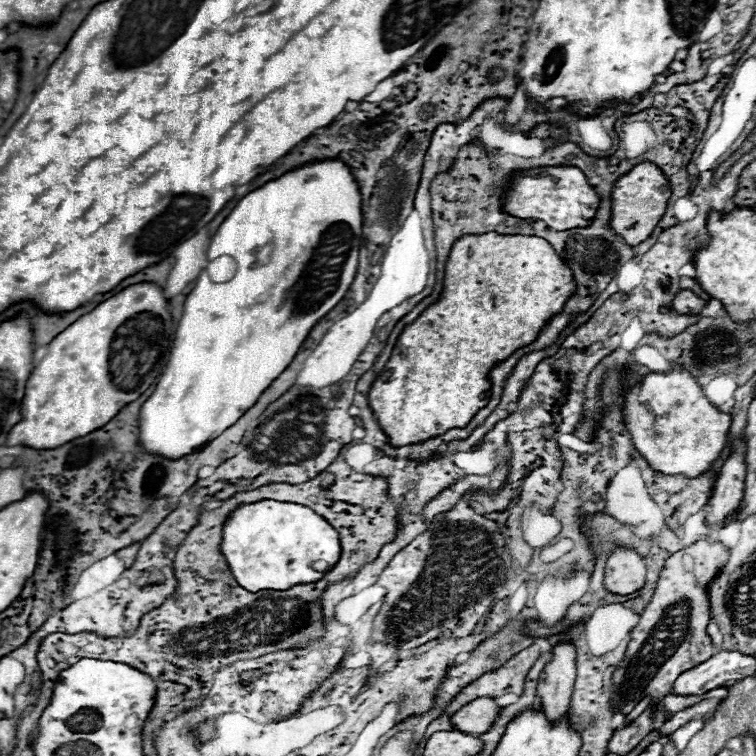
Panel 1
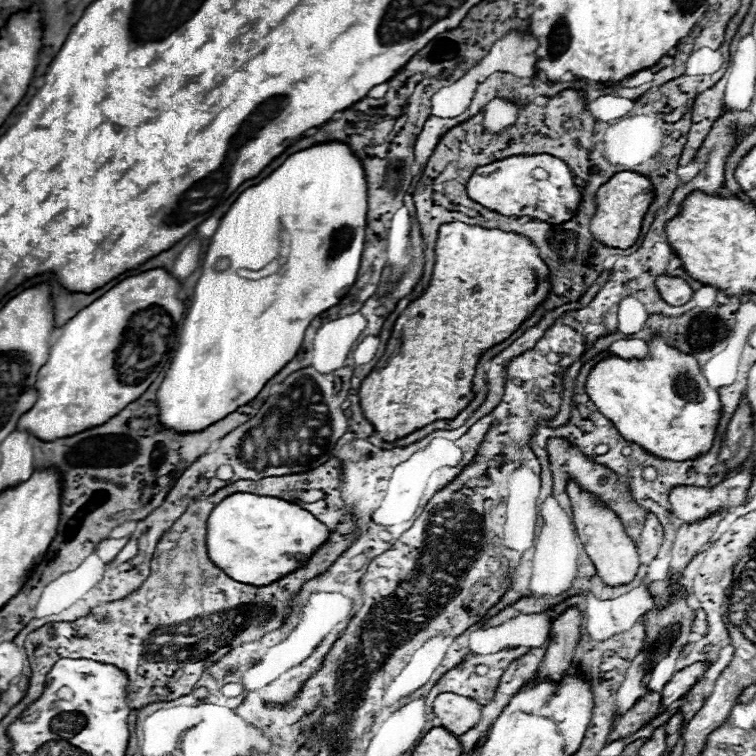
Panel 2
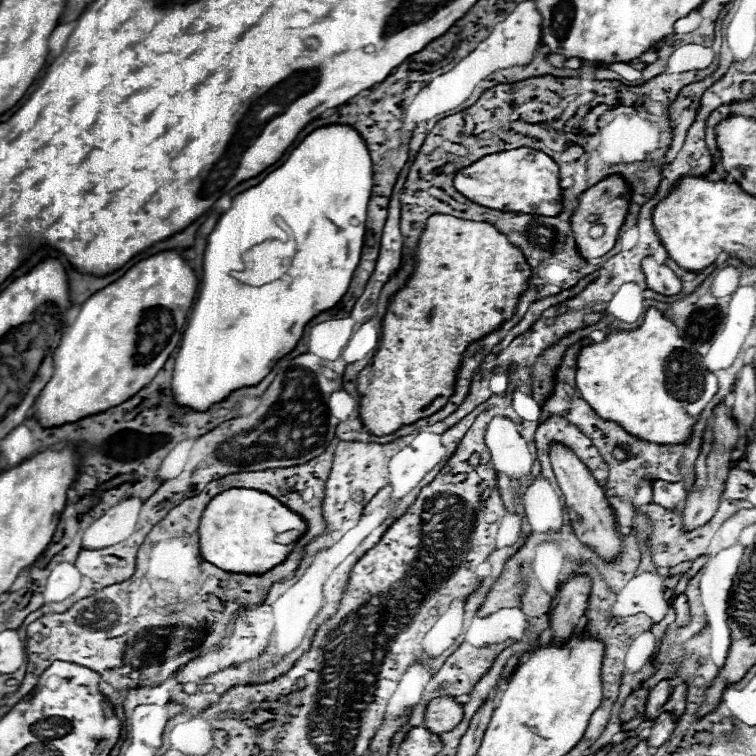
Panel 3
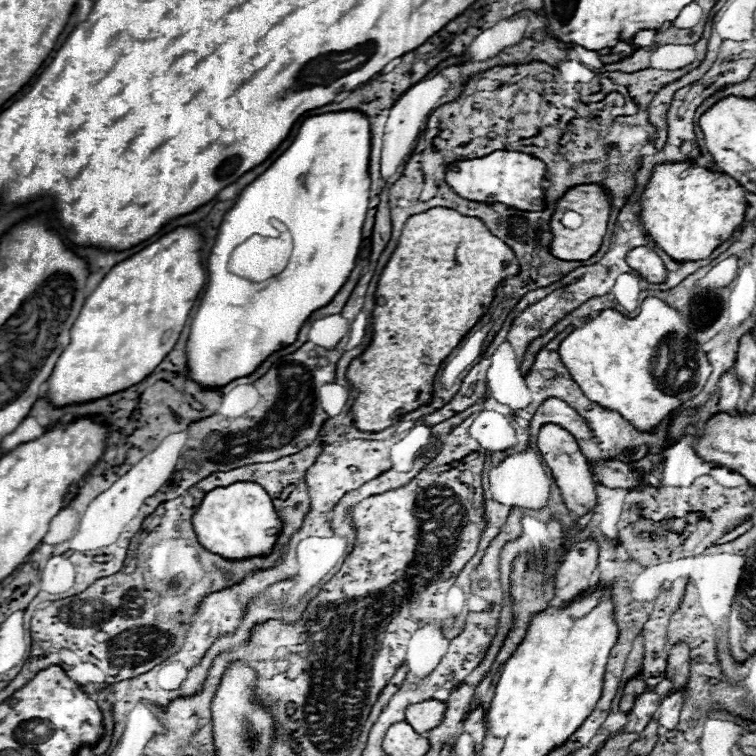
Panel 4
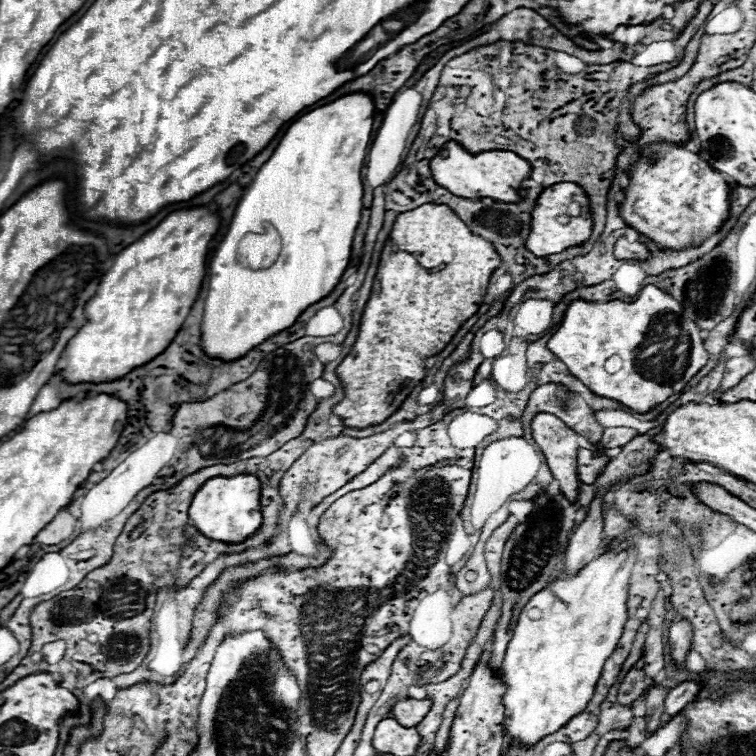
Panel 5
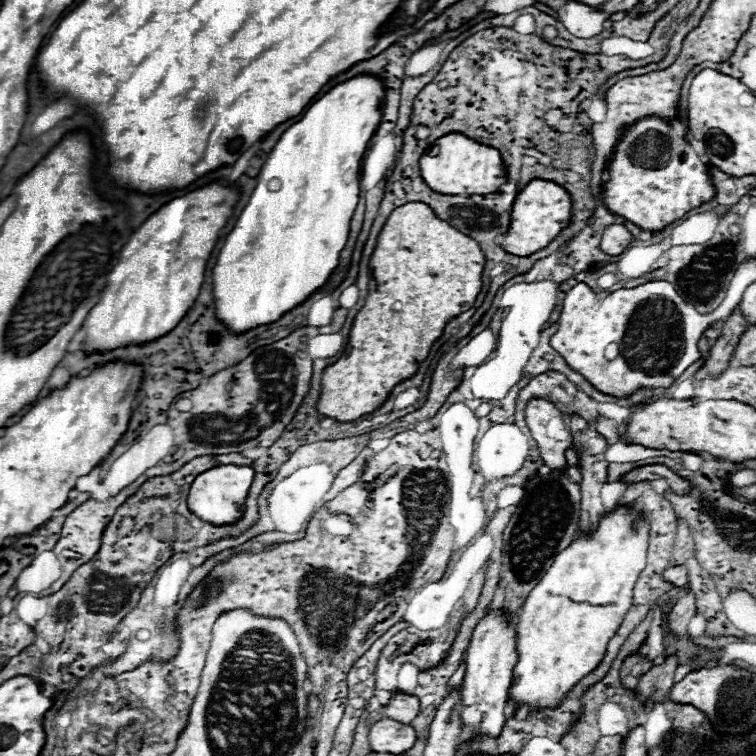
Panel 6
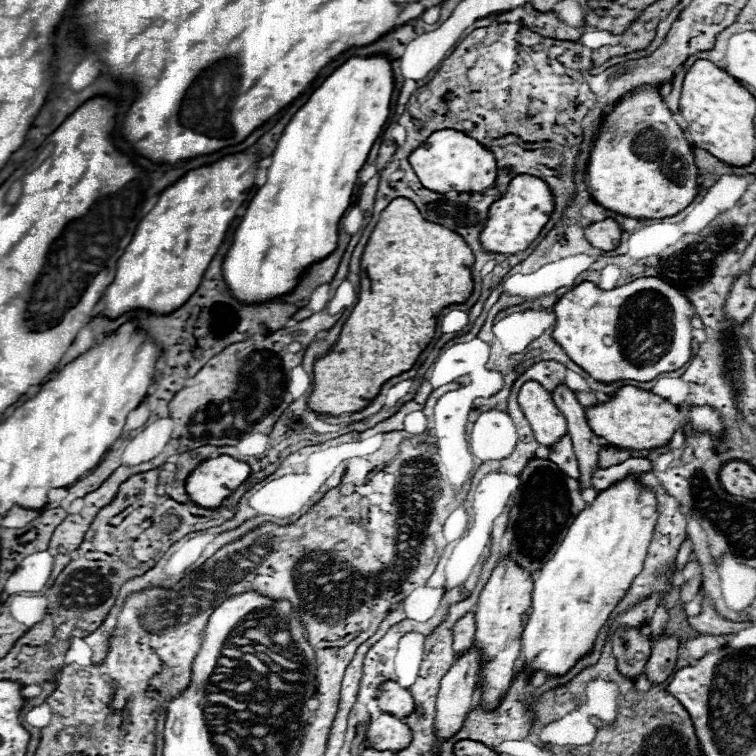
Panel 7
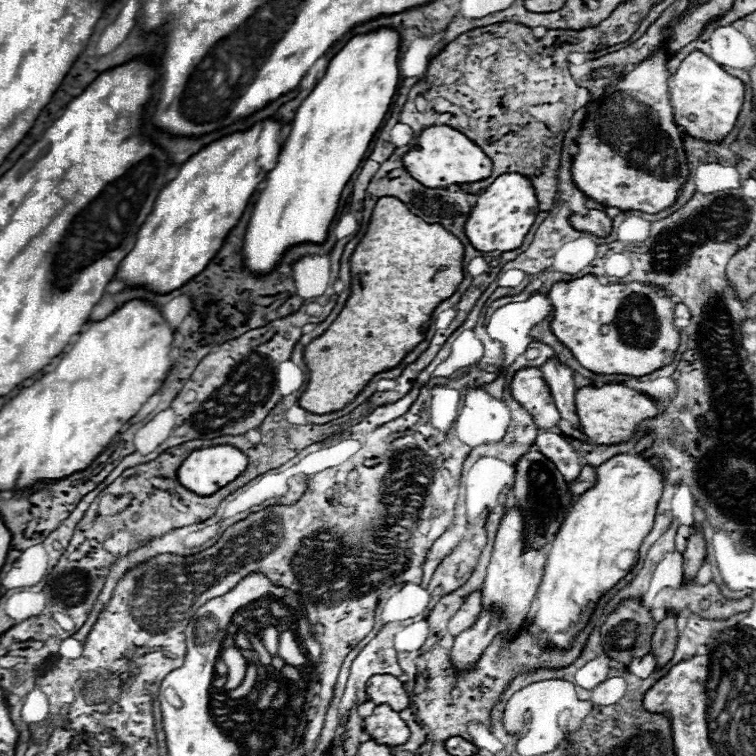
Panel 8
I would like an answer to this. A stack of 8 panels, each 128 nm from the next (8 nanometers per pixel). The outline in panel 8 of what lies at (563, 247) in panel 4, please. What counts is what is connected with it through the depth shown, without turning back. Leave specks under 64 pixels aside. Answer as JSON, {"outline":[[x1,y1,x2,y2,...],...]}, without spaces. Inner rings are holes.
{"outline":[[508,172,500,174,490,186,486,186,480,194,476,194,476,204,470,208,464,232,470,244,480,252,494,252,494,250,506,252,522,244,526,232,534,224,536,214,538,214,538,202,530,180,516,172]]}

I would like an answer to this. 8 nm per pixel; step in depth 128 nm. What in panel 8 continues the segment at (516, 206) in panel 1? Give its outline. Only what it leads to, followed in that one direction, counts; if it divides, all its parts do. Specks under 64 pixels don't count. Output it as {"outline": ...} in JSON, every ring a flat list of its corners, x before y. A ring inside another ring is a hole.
{"outline":[[430,126,418,134,418,144,402,158,404,168,426,188,446,188,450,184,474,182,488,178,492,172,492,160,482,152,478,144,466,138,462,132,450,126]]}

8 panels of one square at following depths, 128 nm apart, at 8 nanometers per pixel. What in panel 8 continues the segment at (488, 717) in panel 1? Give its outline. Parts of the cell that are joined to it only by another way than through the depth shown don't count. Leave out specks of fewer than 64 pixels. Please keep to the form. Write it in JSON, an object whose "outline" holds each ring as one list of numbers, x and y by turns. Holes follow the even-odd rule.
{"outline":[[376,674,368,678,366,694,368,694,368,700,372,700,374,704,392,706,392,710,396,712,404,710,410,704,404,684,392,674]]}

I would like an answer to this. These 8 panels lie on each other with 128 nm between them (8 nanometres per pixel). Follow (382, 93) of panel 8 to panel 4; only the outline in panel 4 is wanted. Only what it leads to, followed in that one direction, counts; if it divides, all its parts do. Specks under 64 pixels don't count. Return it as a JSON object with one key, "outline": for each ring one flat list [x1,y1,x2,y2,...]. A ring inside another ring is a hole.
{"outline":[[342,110,342,112,326,112,326,114,316,114,316,116,308,116,300,122,298,130,296,130,296,136,294,140,290,142,290,146,274,160,274,164,262,172,250,186,246,186,240,194,238,194,238,200,236,204,232,206,232,210,228,210,224,214,224,220,222,220,222,226,220,226,220,232,218,232,218,238,216,238,216,244,210,252,210,258,208,258,208,284,204,288,204,296,200,300,200,306,190,322,190,336,188,336,188,342,186,342,186,350,188,350,188,368,190,368,190,374,196,382,200,382,202,386,224,386,228,382,232,382,234,378,240,378,240,376,248,376,250,372,254,372,274,350,280,350,288,344,292,344,302,328,302,324,308,320,308,316,326,306,334,296,336,292,344,286,344,282,348,280,352,268,354,268,354,262,356,262,356,256,358,256,358,250,360,250,360,244,362,244,362,222,364,222,364,216,366,216,366,210,368,210,368,198,370,198,370,172,368,172,368,164,370,164,370,122,368,122,368,116,358,112,358,110],[270,218,276,218,280,220,292,234,292,256,290,256,290,262,288,266,274,278,268,278,264,282,250,282,246,278,240,278,236,274,232,274,228,270,228,260,230,260,230,254,232,250,242,244,248,236,252,234,260,234,264,236,264,228,272,228,268,224]]}

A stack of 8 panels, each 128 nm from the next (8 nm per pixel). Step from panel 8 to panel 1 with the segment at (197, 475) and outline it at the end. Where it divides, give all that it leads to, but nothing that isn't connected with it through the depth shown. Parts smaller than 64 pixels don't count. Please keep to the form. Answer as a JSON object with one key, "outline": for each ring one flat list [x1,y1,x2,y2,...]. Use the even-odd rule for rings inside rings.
{"outline":[[260,500,254,504,240,504,222,526,222,542,220,552,224,554,234,580,250,590,286,590,296,584,316,582,320,580,340,558,340,542,338,532,316,512,302,504,278,502,278,500]]}

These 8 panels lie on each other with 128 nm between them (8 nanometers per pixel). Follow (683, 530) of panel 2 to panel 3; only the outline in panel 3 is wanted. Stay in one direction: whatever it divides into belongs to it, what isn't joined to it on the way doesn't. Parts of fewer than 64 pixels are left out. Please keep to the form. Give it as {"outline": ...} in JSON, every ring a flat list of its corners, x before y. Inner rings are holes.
{"outline":[[720,404,718,408,712,410,712,418,708,420,708,428,704,432,704,440,702,440,702,448,700,448,700,454,696,458,696,478,694,478,694,486,692,486,692,494,688,496,688,502,686,502,686,508,684,508,684,528,686,530,692,530,696,526,702,526,706,524,716,508,718,508,718,502,722,498,722,490,724,490,724,482,726,482,726,476,728,476,728,470,732,466,732,460,730,460,730,454,734,450,734,444,746,434,746,428,740,426,740,424,730,424,728,422,728,406,726,404]]}

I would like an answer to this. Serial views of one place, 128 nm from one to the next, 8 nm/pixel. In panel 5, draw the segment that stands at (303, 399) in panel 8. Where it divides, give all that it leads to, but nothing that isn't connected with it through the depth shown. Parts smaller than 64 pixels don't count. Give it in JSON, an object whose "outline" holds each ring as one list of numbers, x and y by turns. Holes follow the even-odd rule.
{"outline":[[424,204,396,216,392,232,384,244,374,288,362,312,358,338,352,352,336,368,336,376,344,388,344,398,332,408,350,428,366,428,384,422,412,388,424,380,424,360,438,354,456,334,456,330,480,308,492,270,500,266,494,246,472,234,466,224,444,204]]}

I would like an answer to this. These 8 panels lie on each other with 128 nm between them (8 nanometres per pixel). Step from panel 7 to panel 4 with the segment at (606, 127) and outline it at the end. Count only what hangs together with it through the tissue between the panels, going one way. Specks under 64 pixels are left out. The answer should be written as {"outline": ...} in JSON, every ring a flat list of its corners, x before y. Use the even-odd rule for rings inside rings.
{"outline":[[666,162,652,168,650,180,640,200,640,224,644,226,644,230,648,230,648,236,674,260,702,260,708,258,716,246,732,236,732,232,744,220,746,208,746,190,728,174,706,170,694,162]]}

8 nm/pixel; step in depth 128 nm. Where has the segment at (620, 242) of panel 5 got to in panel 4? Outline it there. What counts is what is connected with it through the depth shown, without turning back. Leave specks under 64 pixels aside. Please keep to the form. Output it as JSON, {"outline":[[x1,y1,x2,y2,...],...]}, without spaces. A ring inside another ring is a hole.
{"outline":[[638,246,632,248,628,252,628,264,640,272,640,276,644,276,648,282,662,282,666,278,666,268,664,262,660,260,660,256,646,248,646,246]]}

